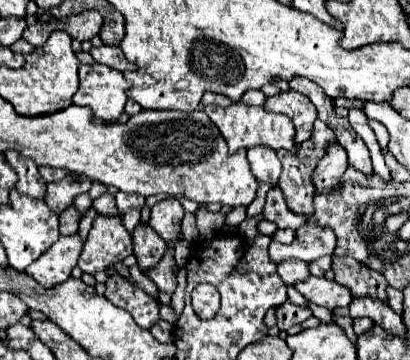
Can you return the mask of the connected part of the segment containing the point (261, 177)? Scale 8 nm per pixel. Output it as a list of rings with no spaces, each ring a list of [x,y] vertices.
[[[268,146],[248,148],[248,160],[250,160],[250,168],[258,182],[268,182],[268,184],[278,182],[282,166],[272,148],[268,148]]]

